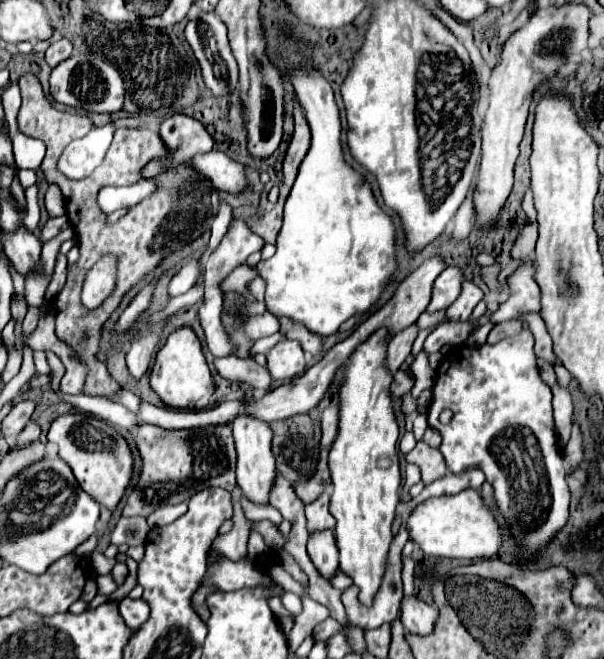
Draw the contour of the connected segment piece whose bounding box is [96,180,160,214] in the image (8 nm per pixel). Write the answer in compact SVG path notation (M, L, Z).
M140 180L138 184L132 184L132 186L126 186L126 188L104 186L98 192L96 202L98 202L98 208L104 214L112 214L118 208L132 208L132 206L136 206L138 202L142 202L150 194L158 192L158 188L160 188L160 184L152 182L152 180Z

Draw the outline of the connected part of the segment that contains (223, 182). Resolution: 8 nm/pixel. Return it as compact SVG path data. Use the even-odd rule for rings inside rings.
M212 150L206 154L196 154L190 160L190 168L202 178L210 180L214 190L218 192L228 192L228 194L238 196L244 190L248 190L244 164L240 164L238 160L230 158L224 152Z

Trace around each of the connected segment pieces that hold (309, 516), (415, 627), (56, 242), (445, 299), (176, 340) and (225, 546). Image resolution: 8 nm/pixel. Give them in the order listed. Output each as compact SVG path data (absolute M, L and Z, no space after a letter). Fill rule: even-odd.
M322 494L318 500L306 506L306 520L308 520L306 526L308 534L334 528L334 518L328 512L328 494Z
M416 596L404 598L402 608L400 608L400 622L410 634L418 636L428 636L434 632L436 622L438 622L438 608L430 606Z
M68 228L62 236L58 236L58 238L54 238L54 240L50 240L50 242L46 242L44 246L42 246L42 262L46 264L46 278L50 278L52 276L52 270L54 270L54 264L56 264L56 256L58 256L58 248L60 248L60 244L64 242L64 240L68 240L68 238L72 238L74 236L74 230L72 228Z
M448 266L442 270L442 274L436 278L432 288L432 300L428 304L428 312L446 310L462 292L462 270L458 266Z
M182 326L170 332L166 344L156 354L156 362L150 372L150 386L170 408L200 410L210 404L210 398L216 390L214 378L202 350L202 342L190 326Z
M236 488L232 492L232 500L234 500L234 528L228 534L218 536L218 540L212 544L212 550L220 550L226 558L230 560L242 560L248 554L248 536L250 536L250 528L248 528L248 520L244 518L238 498L240 498L242 490Z

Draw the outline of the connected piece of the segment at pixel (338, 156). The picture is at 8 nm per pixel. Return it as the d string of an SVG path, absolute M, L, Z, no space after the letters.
M310 68L292 72L292 84L312 130L312 142L300 164L292 192L286 198L284 226L276 242L276 254L268 260L260 260L252 268L266 282L266 308L270 314L278 318L288 316L292 322L302 322L310 332L326 338L336 334L340 324L348 318L366 314L388 288L398 270L396 228L392 216L378 206L372 186L344 160L341 146L343 130L331 85L320 72Z

